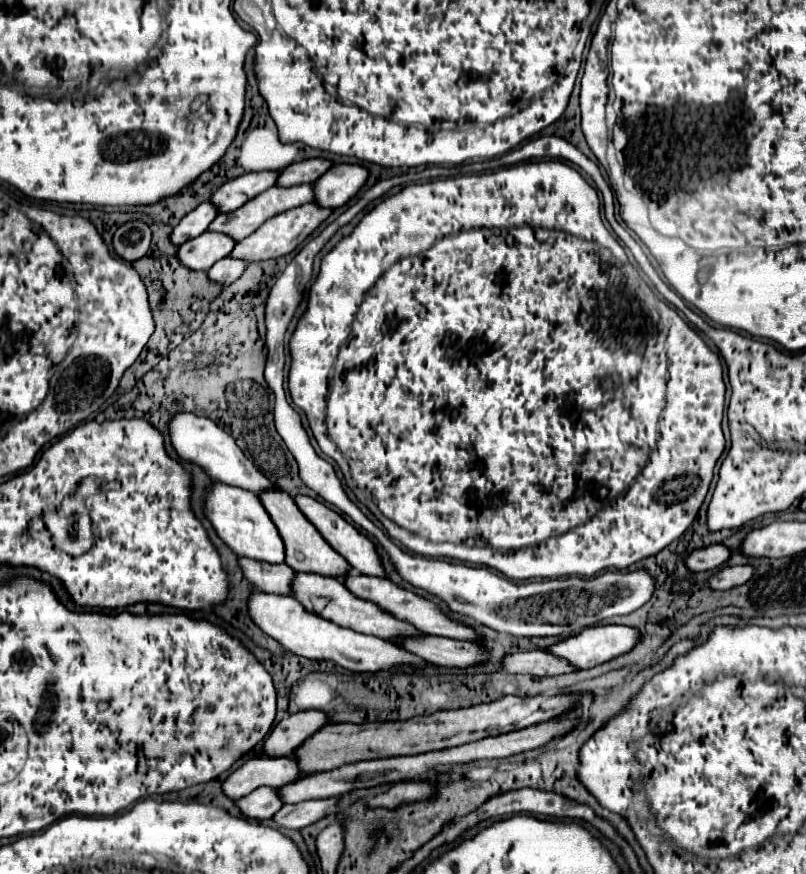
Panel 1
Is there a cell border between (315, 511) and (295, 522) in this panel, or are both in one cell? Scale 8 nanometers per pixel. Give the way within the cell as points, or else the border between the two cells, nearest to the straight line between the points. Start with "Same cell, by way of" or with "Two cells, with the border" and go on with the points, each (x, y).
Two cells, with the border (293, 497), (296, 506), (299, 506), (300, 512), (305, 514), (308, 522), (311, 522), (312, 526), (316, 527), (320, 536), (323, 536), (332, 548)

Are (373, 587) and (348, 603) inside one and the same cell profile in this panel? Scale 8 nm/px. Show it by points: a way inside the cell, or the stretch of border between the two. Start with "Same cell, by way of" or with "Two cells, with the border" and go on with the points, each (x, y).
Two cells, with the border (337, 578), (346, 587), (346, 590), (349, 590), (349, 593), (354, 594), (356, 598), (373, 602), (376, 606), (388, 611)

